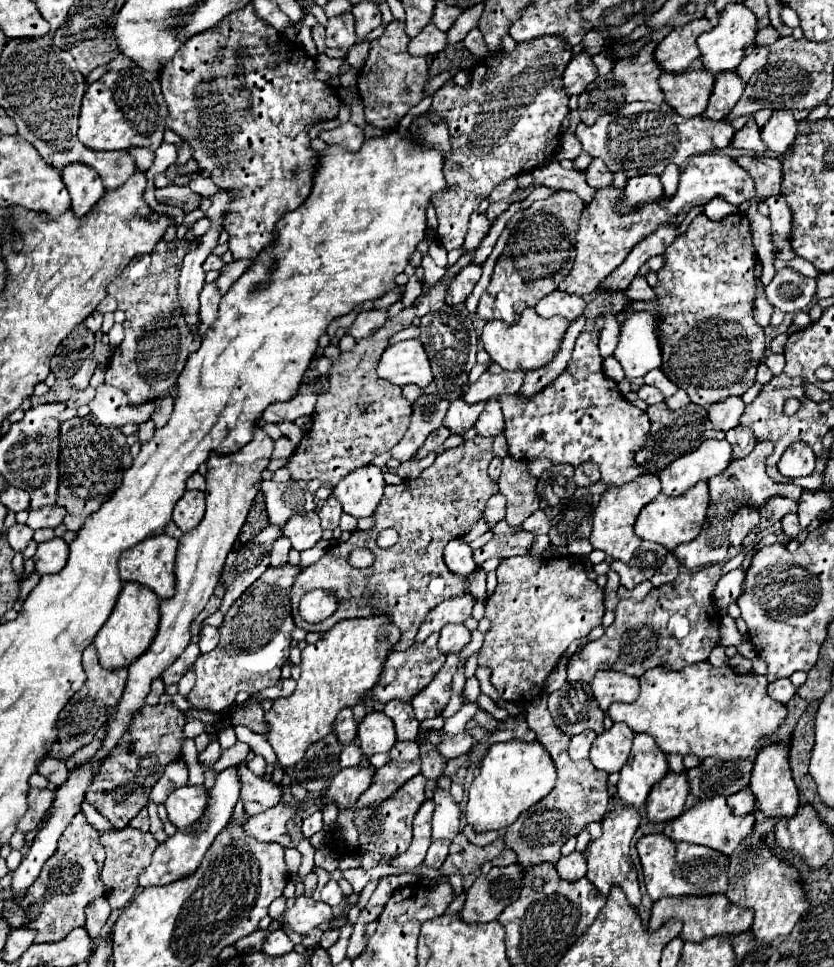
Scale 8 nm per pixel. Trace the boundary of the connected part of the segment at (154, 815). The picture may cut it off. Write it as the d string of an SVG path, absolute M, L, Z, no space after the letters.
M150 802L148 806L148 814L150 814L150 834L162 844L168 836L164 834L164 828L162 828L162 822L160 822L160 818L158 818L158 810L156 810L156 806Z

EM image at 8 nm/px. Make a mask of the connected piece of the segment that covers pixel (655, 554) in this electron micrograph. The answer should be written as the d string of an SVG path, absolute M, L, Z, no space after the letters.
M642 542L640 548L634 552L634 558L630 562L612 562L610 568L620 576L620 582L624 588L632 590L640 582L650 580L654 572L662 568L662 562L666 560L668 550L656 542Z

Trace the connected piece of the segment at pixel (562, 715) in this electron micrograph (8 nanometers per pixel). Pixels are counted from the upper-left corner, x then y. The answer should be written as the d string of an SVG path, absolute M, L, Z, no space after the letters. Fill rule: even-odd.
M566 682L560 690L548 696L548 710L554 718L554 724L568 736L576 736L584 730L602 734L604 730L604 712L598 708L590 684Z

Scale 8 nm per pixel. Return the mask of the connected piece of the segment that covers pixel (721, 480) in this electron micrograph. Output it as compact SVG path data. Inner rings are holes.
M758 442L756 448L752 450L752 454L748 454L742 460L732 462L722 474L708 480L710 508L708 508L706 524L702 528L702 534L698 534L698 538L694 538L688 544L676 546L674 556L680 560L680 564L684 564L686 568L700 568L700 566L706 566L706 564L716 564L716 562L720 564L726 558L728 530L732 526L732 516L734 516L734 512L738 510L740 504L746 502L750 506L762 506L772 496L788 496L792 500L800 500L802 488L798 488L794 484L776 484L772 478L768 478L764 460L772 454L772 448L774 448L772 442Z

